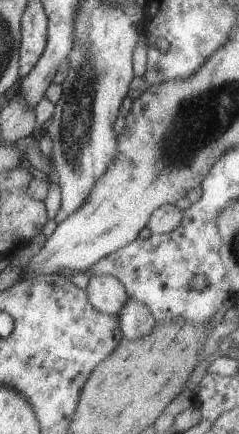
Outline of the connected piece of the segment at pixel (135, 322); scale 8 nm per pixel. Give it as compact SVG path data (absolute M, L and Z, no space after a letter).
M129 298L125 302L125 306L121 306L121 308L123 310L119 310L117 318L123 338L137 340L137 338L151 332L151 328L155 326L155 320L147 306L143 306L139 302L133 302Z

